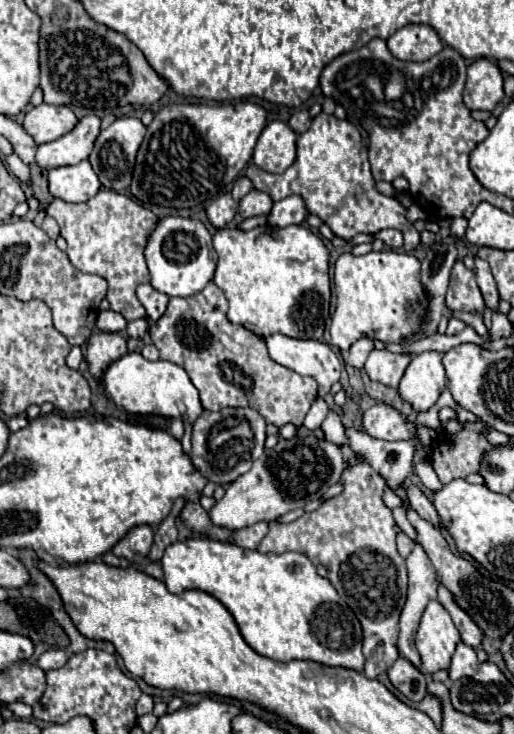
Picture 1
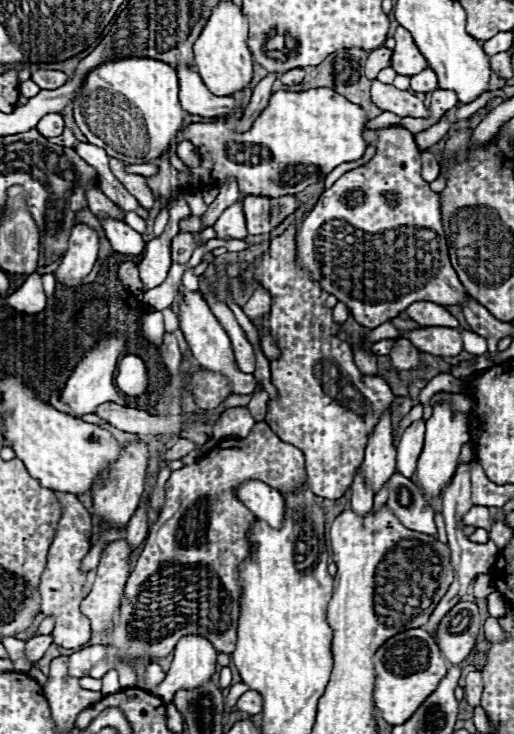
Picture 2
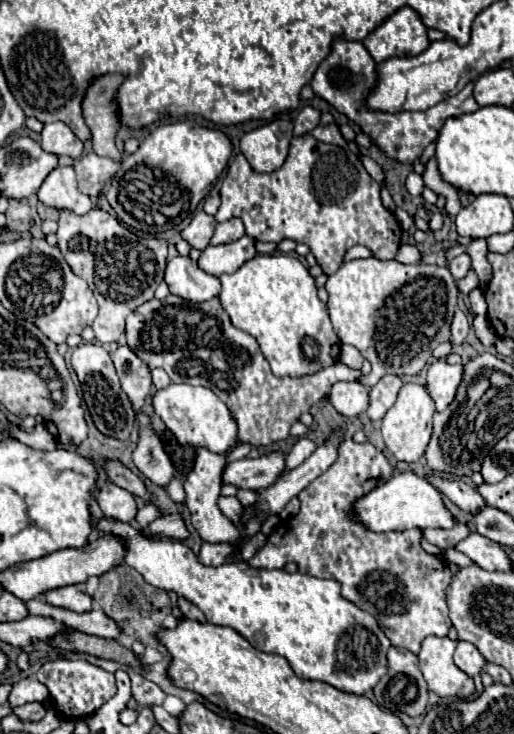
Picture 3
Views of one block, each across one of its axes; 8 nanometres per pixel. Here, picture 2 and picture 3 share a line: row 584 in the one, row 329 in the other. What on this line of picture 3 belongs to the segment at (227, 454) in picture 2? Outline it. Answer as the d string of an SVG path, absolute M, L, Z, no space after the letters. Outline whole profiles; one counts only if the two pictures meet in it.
M174 294L164 300L154 298L128 316L126 342L150 370L162 368L172 382L210 388L236 416L240 440L252 446L268 446L286 438L298 416L324 398L336 382L352 382L362 376L360 370L352 370L342 362L304 378L274 376L256 340L230 322L218 298L202 304L186 302Z

